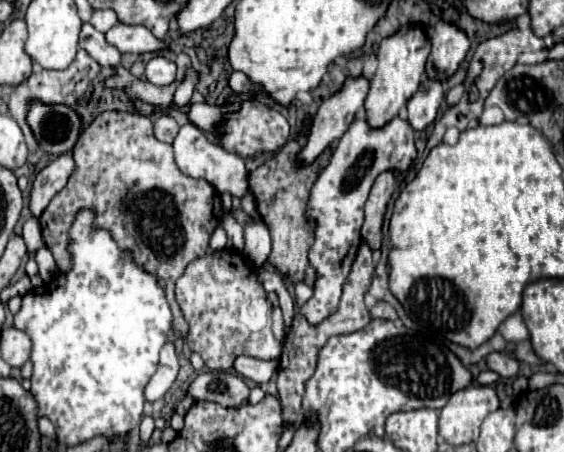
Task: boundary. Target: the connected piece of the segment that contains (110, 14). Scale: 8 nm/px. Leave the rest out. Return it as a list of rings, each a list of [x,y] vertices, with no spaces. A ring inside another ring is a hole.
[[[100,9],[100,11],[94,11],[92,13],[92,19],[90,19],[90,25],[96,27],[98,31],[106,33],[110,27],[114,27],[118,23],[118,15],[114,15],[114,11],[110,9]]]

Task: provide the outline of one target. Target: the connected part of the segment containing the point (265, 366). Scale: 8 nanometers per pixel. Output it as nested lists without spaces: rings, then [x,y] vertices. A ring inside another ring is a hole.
[[[238,355],[234,359],[234,369],[246,377],[252,379],[258,385],[264,385],[270,381],[272,373],[276,371],[276,363],[274,361],[262,361],[262,359],[254,359],[254,357],[246,357],[246,355]]]

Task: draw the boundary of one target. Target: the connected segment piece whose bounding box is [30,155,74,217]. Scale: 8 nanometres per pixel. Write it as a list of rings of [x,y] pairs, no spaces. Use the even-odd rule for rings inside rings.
[[[60,155],[36,175],[30,193],[30,211],[34,217],[42,215],[50,199],[68,183],[72,173],[74,173],[72,155]]]

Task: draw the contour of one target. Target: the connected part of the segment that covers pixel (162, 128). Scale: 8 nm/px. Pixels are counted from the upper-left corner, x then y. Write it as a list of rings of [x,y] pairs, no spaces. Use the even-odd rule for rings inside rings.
[[[162,115],[154,121],[154,137],[162,143],[172,143],[178,135],[178,123],[170,115]]]

